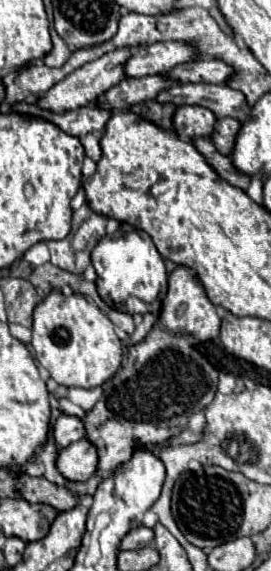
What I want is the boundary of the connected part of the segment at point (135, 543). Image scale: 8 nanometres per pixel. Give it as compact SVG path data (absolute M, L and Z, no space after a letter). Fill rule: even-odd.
M139 525L137 529L131 529L123 537L119 549L121 551L125 551L125 549L141 549L141 547L149 547L151 543L153 543L153 531L147 529L147 527L143 527L143 525Z

